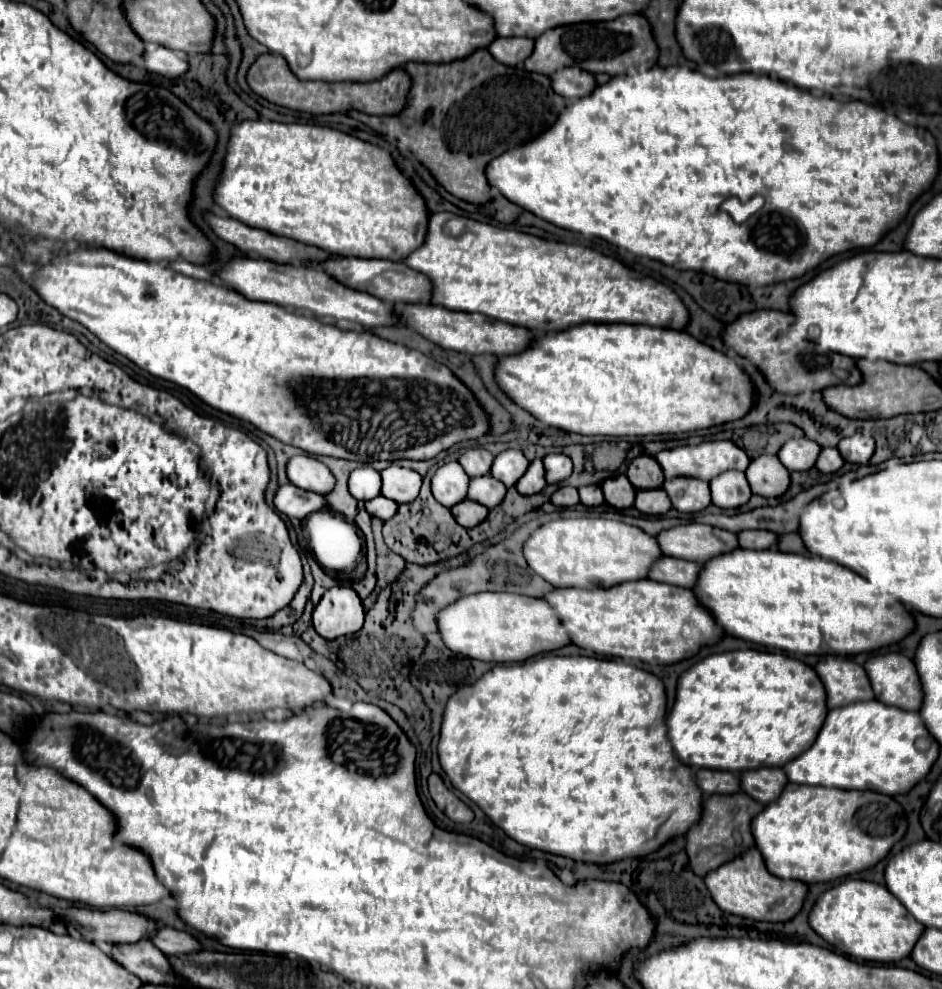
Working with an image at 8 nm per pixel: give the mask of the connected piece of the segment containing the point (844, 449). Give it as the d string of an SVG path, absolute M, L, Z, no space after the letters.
M860 433L852 435L838 443L838 451L842 453L844 461L856 463L856 465L866 465L870 461L870 457L874 455L874 439L864 437Z

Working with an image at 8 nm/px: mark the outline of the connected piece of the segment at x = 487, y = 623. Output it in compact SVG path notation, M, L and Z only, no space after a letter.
M474 593L448 605L438 613L438 629L448 649L470 659L494 663L520 663L538 653L548 653L570 645L558 611L538 597L516 593Z

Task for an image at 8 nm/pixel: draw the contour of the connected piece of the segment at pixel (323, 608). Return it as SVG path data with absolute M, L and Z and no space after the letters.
M332 587L312 613L314 629L324 639L338 639L362 629L364 607L352 587Z

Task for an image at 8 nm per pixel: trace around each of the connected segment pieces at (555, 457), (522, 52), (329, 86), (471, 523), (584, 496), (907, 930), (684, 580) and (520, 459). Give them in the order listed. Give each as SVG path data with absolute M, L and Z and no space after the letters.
M552 453L552 455L544 457L544 469L546 469L546 481L548 481L548 485L554 485L554 483L560 483L560 481L564 481L564 479L570 477L570 473L572 473L572 461L566 455Z
M498 37L488 51L492 53L492 57L502 65L510 65L516 67L518 63L526 61L532 51L534 51L534 41L526 39L526 37Z
M262 55L252 69L248 71L248 85L252 91L268 99L270 103L304 111L312 115L324 113L342 113L342 111L360 111L368 115L398 115L406 107L406 97L410 93L412 79L404 69L394 69L384 79L372 83L324 83L324 81L298 81L290 71L288 63L280 55Z
M466 499L466 501L458 503L458 505L454 505L452 507L452 513L454 513L456 521L462 527L476 527L476 525L480 525L486 519L488 509L484 505L478 505L478 503Z
M590 485L590 487L582 487L578 489L580 491L580 501L586 505L586 507L598 507L604 503L604 493L600 489L600 485Z
M848 879L838 887L822 893L810 913L810 925L840 953L876 963L894 963L910 957L914 943L926 929L914 921L906 907L902 907L884 885L860 879Z
M662 557L650 569L650 579L670 585L680 585L680 587L694 587L700 571L702 571L700 563L684 561L676 557Z
M502 451L492 465L492 477L496 477L498 481L502 481L506 487L514 487L516 481L526 473L530 461L522 455L522 451Z

